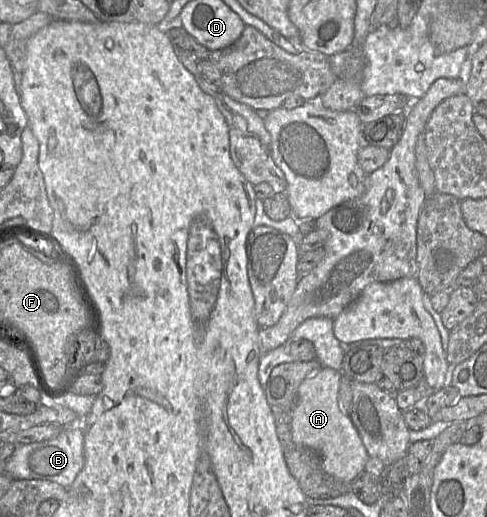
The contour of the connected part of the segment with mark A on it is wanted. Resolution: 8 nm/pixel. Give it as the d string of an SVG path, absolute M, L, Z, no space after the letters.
M323 367L303 380L299 386L298 401L292 416L291 435L296 444L307 447L319 455L326 473L351 483L365 470L370 457L350 416L339 406L341 376L340 371Z

